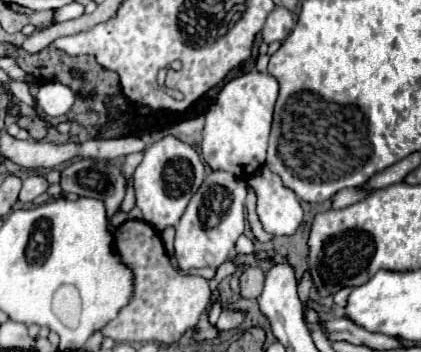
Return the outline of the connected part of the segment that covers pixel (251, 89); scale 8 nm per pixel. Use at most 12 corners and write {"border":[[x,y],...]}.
{"border":[[246,72],[206,112],[212,170],[264,166],[278,82]]}

